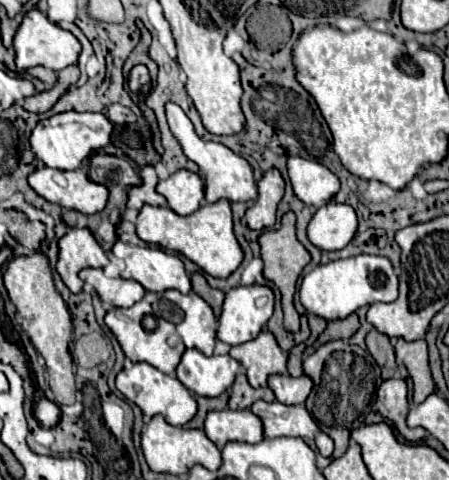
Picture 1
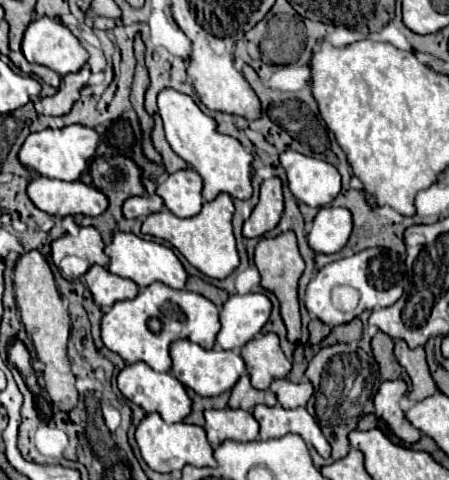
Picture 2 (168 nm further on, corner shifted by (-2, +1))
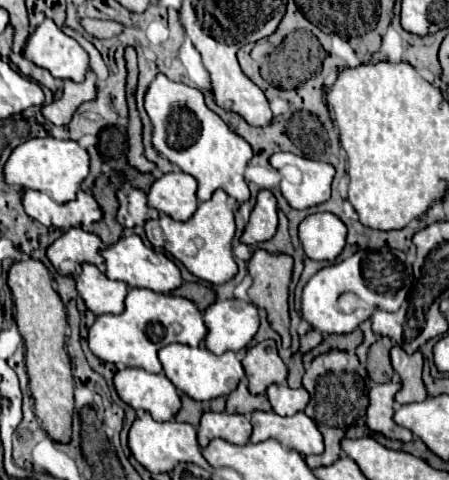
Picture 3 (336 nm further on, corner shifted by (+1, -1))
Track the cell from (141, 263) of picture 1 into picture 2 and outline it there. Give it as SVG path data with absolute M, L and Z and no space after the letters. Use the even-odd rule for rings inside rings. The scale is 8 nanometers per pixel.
M116 233L112 243L106 247L106 255L110 257L110 271L114 275L132 279L138 287L148 287L154 281L160 281L172 289L184 289L186 285L186 271L180 263L180 259L174 255L172 249L168 249L166 245L154 243L154 241L146 241L142 237L136 237L132 233Z

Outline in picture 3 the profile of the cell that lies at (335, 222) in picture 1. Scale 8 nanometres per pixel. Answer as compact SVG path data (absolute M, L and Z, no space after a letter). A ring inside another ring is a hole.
M333 213L307 215L299 225L299 241L309 259L333 261L345 247L347 227Z

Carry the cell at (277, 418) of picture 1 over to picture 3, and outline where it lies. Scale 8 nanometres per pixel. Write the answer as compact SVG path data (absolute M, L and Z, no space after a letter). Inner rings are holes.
M255 411L251 415L253 425L253 443L261 443L267 439L277 439L281 445L301 453L323 453L323 437L313 419L305 413L295 413L293 417L281 417L273 411Z

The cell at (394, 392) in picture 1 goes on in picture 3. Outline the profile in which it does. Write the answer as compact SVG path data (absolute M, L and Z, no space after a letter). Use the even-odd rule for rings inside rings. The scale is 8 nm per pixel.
M387 381L369 387L369 407L367 407L367 427L375 433L383 433L389 439L411 441L411 431L399 427L393 421L393 397L401 389L401 383Z

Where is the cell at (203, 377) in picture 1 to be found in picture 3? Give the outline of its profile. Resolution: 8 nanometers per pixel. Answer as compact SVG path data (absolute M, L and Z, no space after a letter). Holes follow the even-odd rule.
M171 343L159 349L159 361L163 365L165 377L185 395L189 395L195 401L209 401L215 397L229 395L237 383L243 379L243 367L241 361L233 351L227 351L223 355L215 355L205 347L189 347L181 343Z

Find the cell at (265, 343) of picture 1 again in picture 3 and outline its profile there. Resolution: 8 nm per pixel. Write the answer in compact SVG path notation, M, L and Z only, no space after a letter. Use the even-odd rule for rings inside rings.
M267 339L247 349L243 357L243 369L249 379L249 391L253 395L265 393L273 383L283 383L287 379L287 367L277 355L275 341Z

